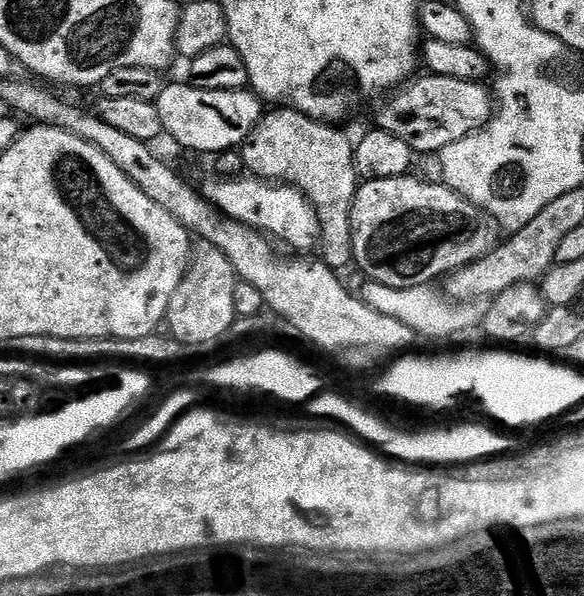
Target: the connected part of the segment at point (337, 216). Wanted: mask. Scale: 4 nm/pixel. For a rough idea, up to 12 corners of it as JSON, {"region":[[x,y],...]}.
{"region":[[275,107],[240,149],[245,171],[303,192],[321,259],[351,267],[355,141]]}

